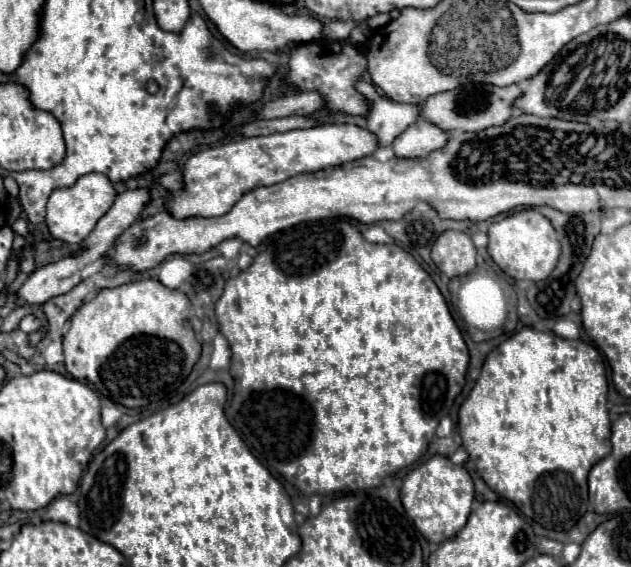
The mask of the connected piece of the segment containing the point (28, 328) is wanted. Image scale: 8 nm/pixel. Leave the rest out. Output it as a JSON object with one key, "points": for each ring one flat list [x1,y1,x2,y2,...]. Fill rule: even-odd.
{"points":[[29,314,29,316,25,316,25,318,21,320,19,328,21,328,25,334,37,332,37,330,41,328,41,318,39,318,39,316,35,316,35,314]]}

